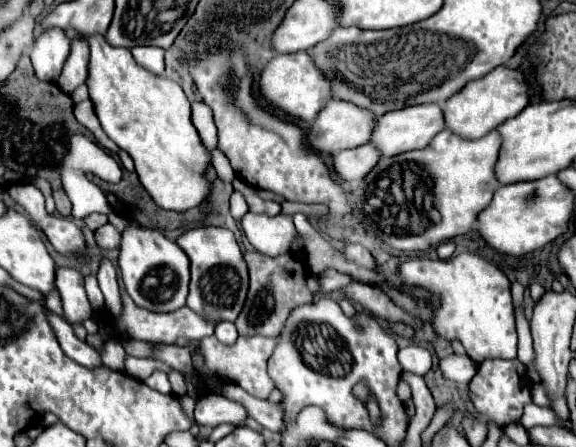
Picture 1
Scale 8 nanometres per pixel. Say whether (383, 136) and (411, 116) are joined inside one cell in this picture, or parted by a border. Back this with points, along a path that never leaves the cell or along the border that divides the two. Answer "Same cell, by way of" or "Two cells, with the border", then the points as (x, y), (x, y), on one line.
Same cell, by way of (396, 122)

